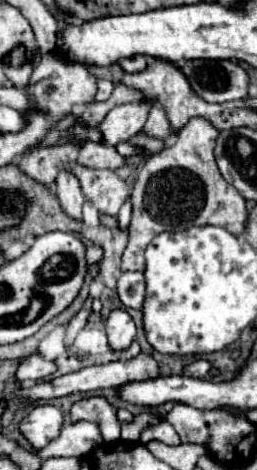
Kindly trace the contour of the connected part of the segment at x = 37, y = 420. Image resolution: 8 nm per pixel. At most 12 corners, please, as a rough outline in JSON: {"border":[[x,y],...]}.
{"border":[[52,405],[24,415],[18,431],[38,451],[60,435],[64,417]]}

